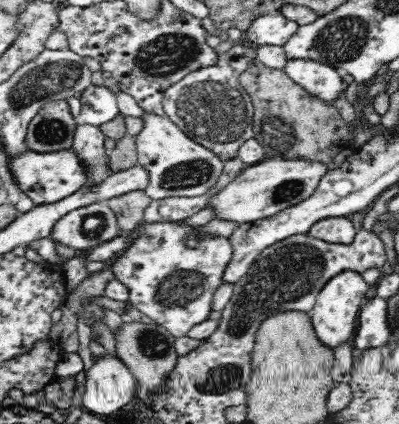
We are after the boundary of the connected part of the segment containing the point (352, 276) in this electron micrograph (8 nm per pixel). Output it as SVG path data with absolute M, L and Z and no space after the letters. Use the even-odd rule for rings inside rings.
M354 270L339 272L326 281L317 294L314 309L309 312L320 343L330 346L335 351L342 342L352 342L358 324L358 312L365 301L364 294L368 292L368 288L370 288L369 282Z

